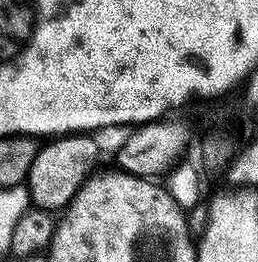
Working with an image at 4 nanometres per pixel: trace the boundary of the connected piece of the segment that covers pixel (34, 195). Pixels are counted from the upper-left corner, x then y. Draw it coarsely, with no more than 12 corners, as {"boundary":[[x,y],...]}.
{"boundary":[[93,135],[37,151],[26,177],[35,208],[58,212],[93,175]]}

